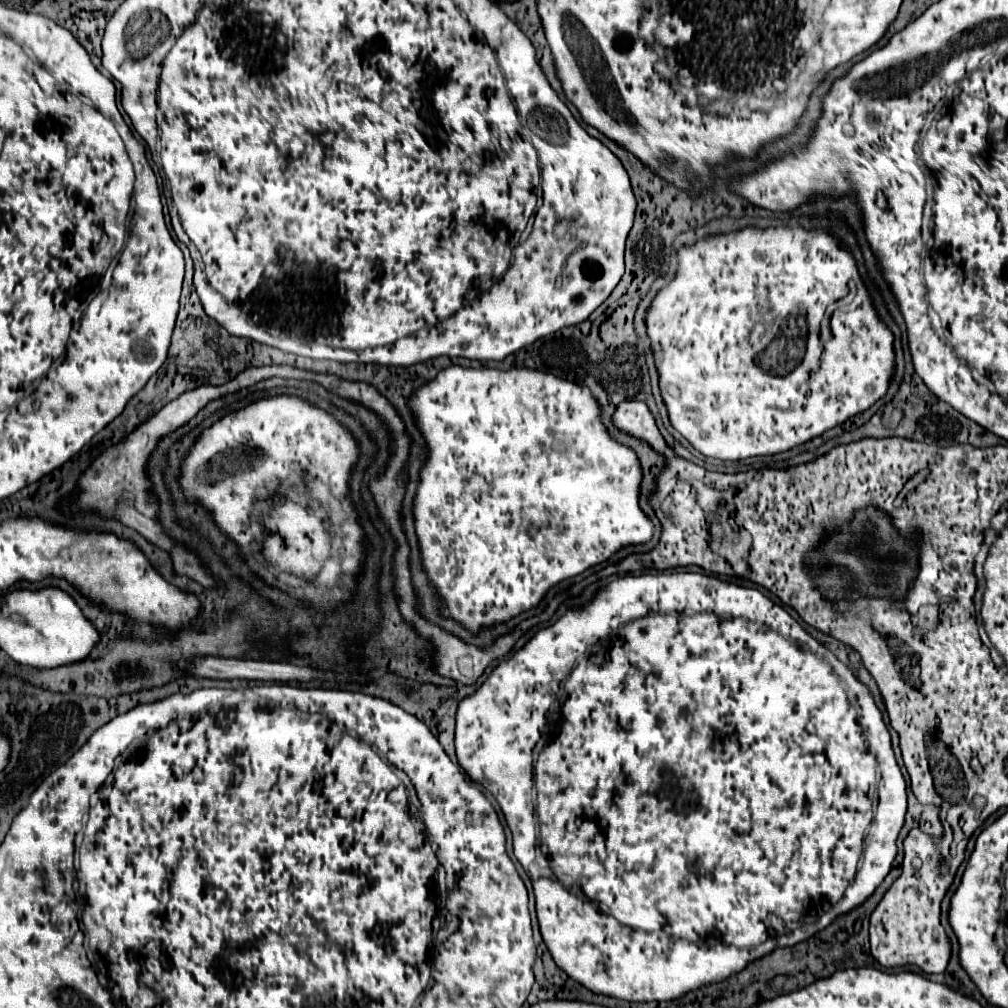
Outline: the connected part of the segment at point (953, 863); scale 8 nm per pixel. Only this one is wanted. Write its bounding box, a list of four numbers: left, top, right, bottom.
[871,813,967,973]

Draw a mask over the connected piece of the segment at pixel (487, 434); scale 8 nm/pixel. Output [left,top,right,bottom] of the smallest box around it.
[409,365,653,631]

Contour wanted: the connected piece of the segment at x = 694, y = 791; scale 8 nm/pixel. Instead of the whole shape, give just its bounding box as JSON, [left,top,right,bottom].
[455,571,907,1003]

